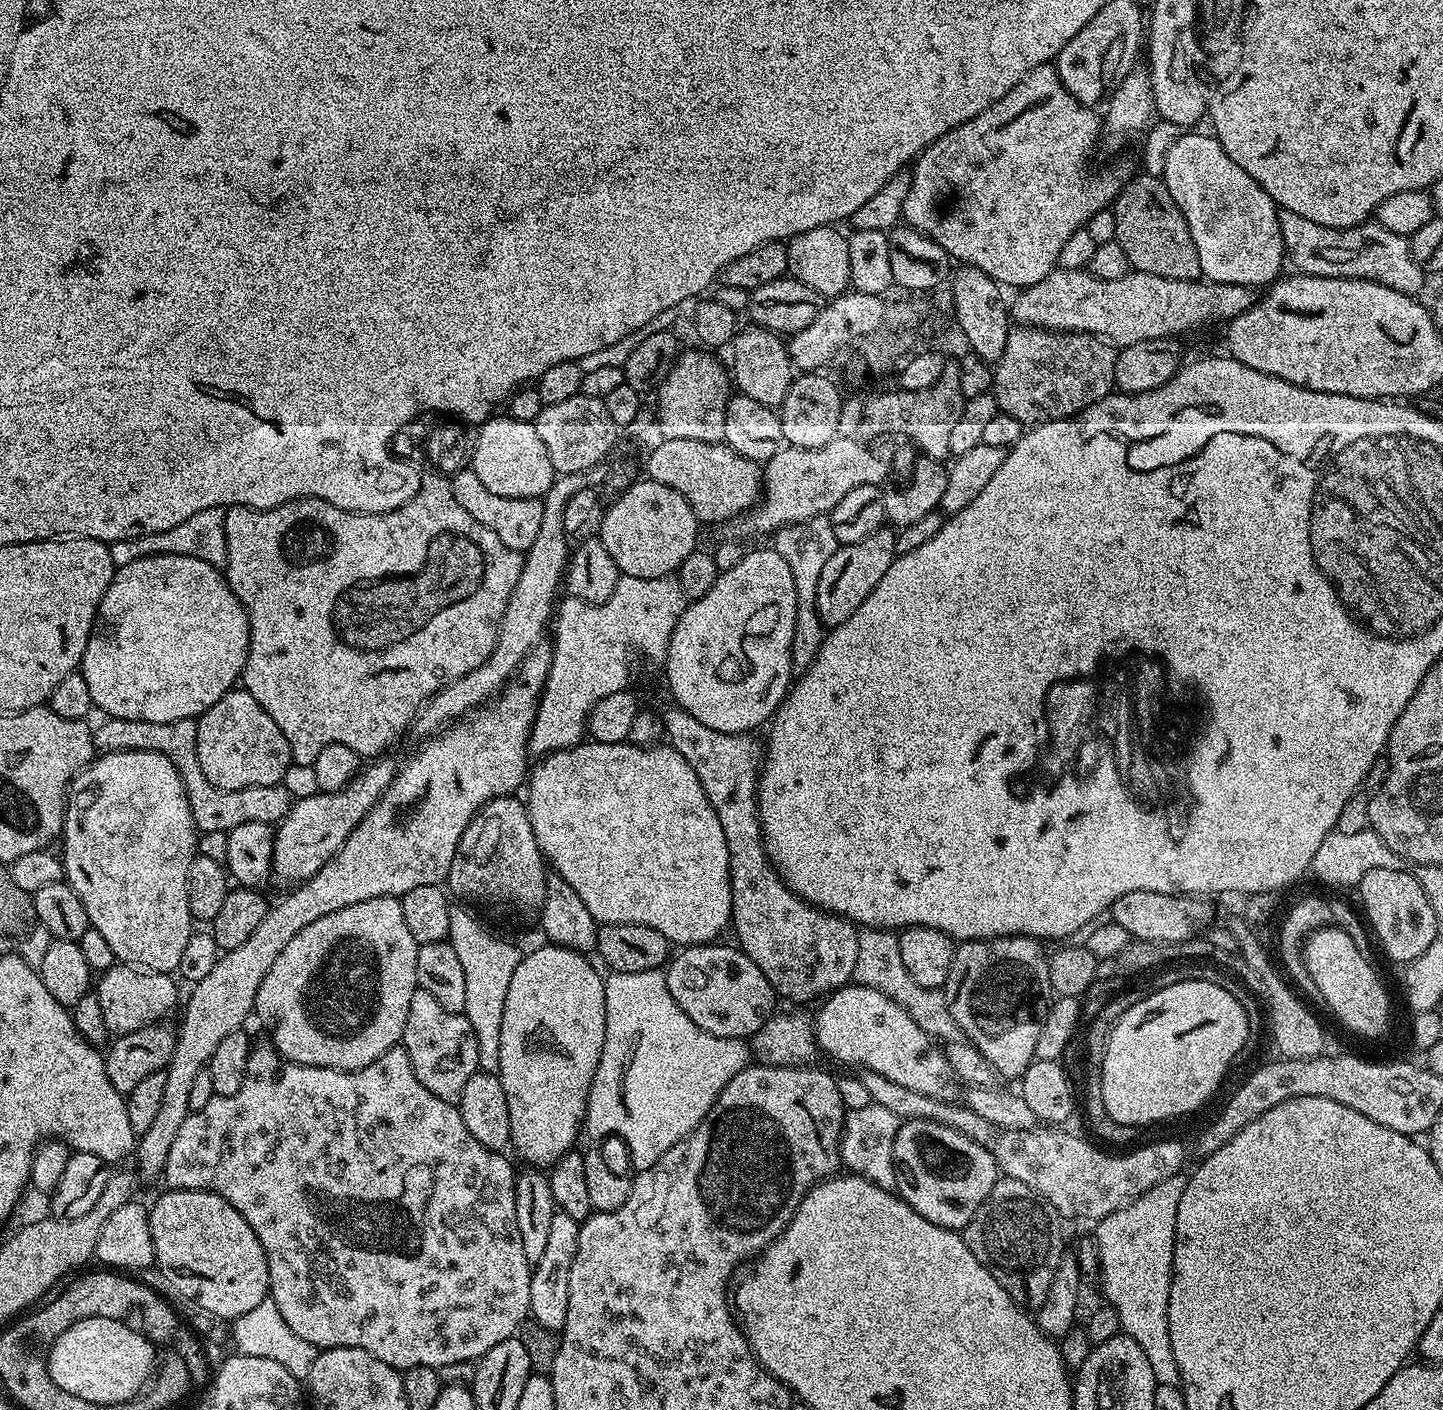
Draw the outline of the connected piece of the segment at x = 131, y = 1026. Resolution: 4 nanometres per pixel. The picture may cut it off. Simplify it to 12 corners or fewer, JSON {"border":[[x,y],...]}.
{"border":[[117,962],[94,984],[109,1033],[163,1021],[171,975]]}

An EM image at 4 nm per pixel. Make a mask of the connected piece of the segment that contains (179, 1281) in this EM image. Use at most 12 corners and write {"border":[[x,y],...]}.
{"border":[[213,1192],[148,1221],[177,1297],[232,1322],[269,1295],[268,1253]]}

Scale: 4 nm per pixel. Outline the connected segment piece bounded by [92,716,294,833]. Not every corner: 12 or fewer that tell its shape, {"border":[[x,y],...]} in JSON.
{"border":[[108,716],[97,753],[157,752],[178,770],[201,833],[279,825],[283,783],[222,790],[202,774],[197,721]]}

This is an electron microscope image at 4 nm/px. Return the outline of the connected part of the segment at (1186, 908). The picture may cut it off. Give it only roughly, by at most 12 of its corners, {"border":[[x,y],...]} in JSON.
{"border":[[1130,890],[1112,923],[1133,941],[1177,944],[1213,923],[1207,899]]}

